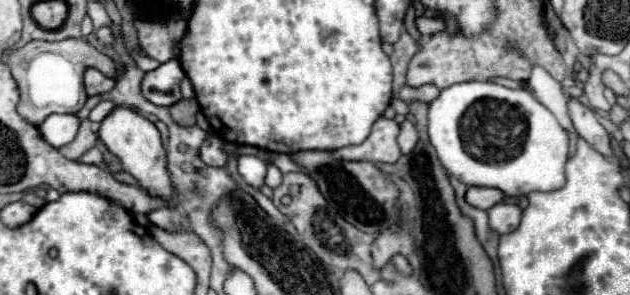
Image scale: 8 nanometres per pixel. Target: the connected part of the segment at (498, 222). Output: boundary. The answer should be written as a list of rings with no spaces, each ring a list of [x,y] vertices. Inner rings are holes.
[[[496,203],[494,207],[488,209],[488,219],[490,219],[490,229],[504,235],[510,233],[518,227],[522,211],[516,205],[506,205],[506,203]]]

